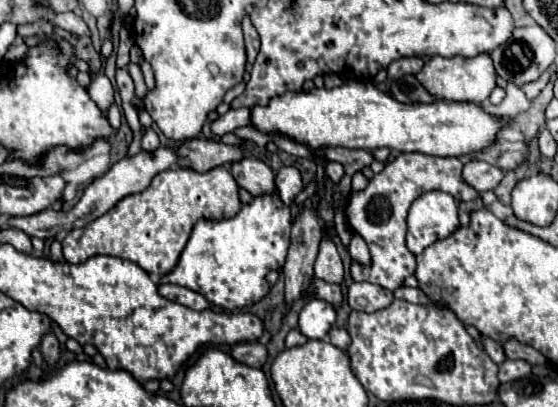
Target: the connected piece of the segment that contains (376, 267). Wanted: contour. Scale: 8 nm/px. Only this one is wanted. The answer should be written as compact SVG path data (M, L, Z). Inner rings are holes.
M399 154L391 164L387 164L379 174L375 174L363 192L351 192L345 204L345 220L351 232L359 234L371 252L371 266L363 268L359 264L351 266L351 276L355 282L373 282L387 290L397 290L403 280L415 274L415 254L405 246L405 218L413 200L431 190L441 190L459 198L461 202L475 200L479 192L463 182L461 178L463 160L461 158L439 158L423 154Z

